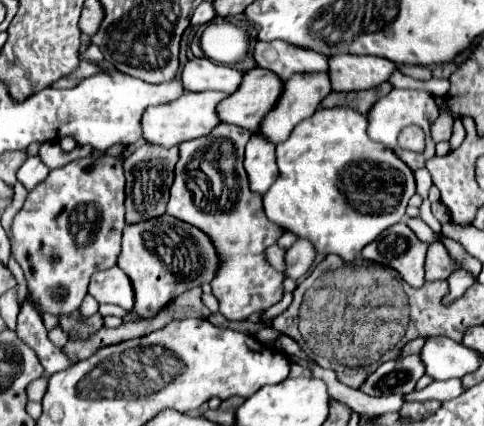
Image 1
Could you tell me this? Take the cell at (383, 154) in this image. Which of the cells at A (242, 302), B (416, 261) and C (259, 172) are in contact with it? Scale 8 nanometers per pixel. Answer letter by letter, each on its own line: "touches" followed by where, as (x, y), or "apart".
A: touches (270, 219)
B: touches (378, 235)
C: touches (278, 171)

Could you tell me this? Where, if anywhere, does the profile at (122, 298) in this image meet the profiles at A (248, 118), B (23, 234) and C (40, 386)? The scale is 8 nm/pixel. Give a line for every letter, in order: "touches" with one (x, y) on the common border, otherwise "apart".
A: apart
B: touches (95, 272)
C: apart

